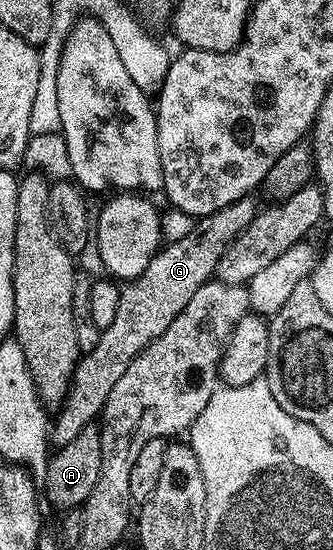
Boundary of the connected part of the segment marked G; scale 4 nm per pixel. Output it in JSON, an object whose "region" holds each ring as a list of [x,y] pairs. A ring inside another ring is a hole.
{"region":[[[245,195],[240,197],[240,201],[216,213],[201,216],[190,233],[180,240],[167,242],[148,263],[148,269],[122,287],[116,318],[108,329],[100,332],[96,349],[85,352],[79,358],[70,378],[66,401],[57,408],[58,416],[55,419],[53,416],[49,424],[48,439],[55,448],[68,445],[68,441],[74,440],[80,429],[91,426],[101,416],[108,393],[112,393],[124,369],[128,369],[134,358],[149,343],[156,341],[156,337],[160,337],[160,333],[164,333],[172,321],[176,321],[184,305],[192,301],[192,293],[215,278],[218,262],[220,257],[224,257],[228,245],[232,245],[234,238],[248,229],[258,214],[260,204],[256,200],[254,195]]]}

